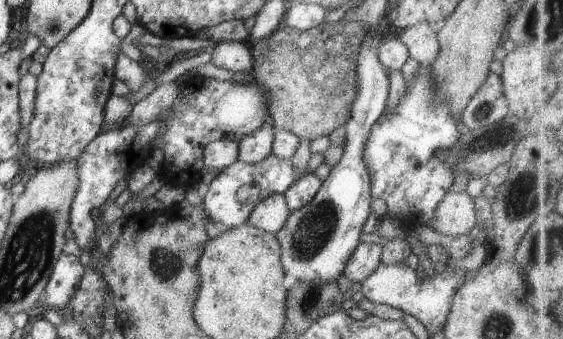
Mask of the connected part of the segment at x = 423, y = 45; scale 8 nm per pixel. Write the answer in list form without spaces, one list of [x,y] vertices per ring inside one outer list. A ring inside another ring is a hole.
[[[427,22],[405,28],[398,32],[397,37],[407,47],[409,57],[415,59],[417,63],[429,66],[429,63],[437,57],[439,44],[436,34]]]

